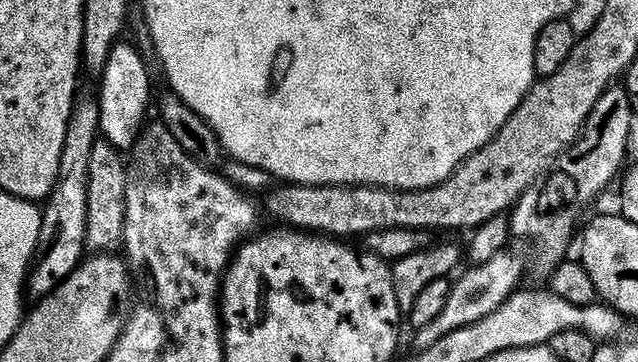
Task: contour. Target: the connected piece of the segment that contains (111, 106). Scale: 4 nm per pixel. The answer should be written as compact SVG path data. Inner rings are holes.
M114 45L107 59L105 72L100 77L102 82L102 101L100 100L100 133L111 141L113 148L119 151L133 150L142 136L147 124L146 112L151 112L150 81L146 78L146 61L130 45Z

